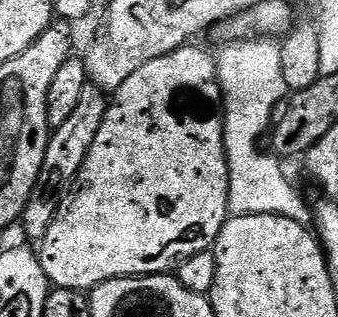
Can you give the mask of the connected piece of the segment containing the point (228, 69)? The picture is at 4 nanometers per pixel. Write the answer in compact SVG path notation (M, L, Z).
M245 38L231 43L218 56L224 148L228 151L228 210L234 216L285 216L308 226L314 220L310 204L308 208L303 194L296 189L295 182L284 173L284 168L280 165L283 163L271 151L263 152L260 149L260 139L263 138L264 131L267 133L273 127L274 117L282 104L280 99L285 95L284 100L290 92L284 77L284 53L280 44L272 48L275 42L275 39L266 38L260 44L256 38Z

